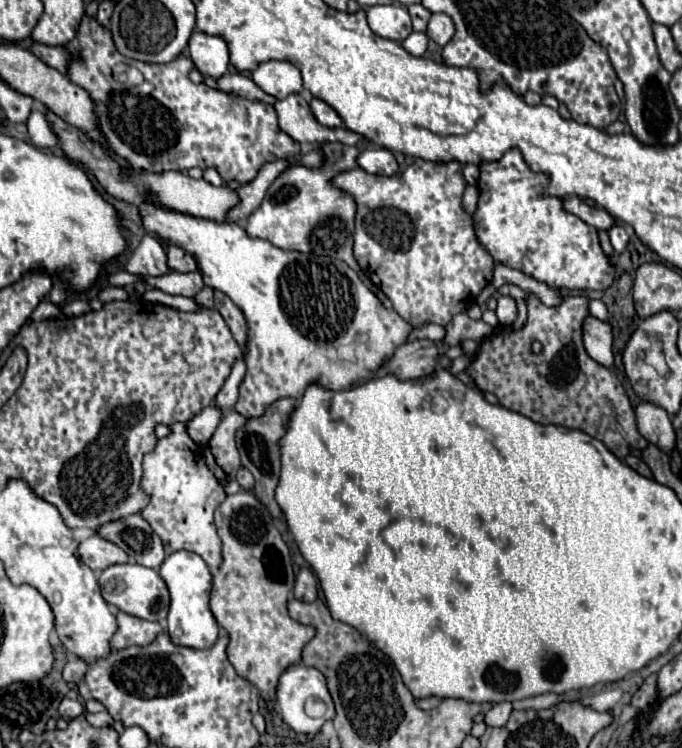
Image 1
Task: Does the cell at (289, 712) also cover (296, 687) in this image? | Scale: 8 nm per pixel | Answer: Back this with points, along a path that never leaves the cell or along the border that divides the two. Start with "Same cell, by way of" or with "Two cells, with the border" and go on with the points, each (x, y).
Same cell, by way of (295, 701)

